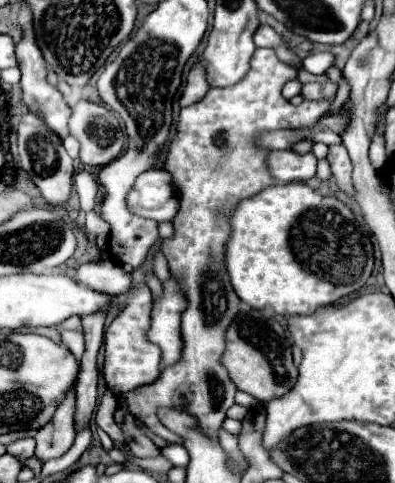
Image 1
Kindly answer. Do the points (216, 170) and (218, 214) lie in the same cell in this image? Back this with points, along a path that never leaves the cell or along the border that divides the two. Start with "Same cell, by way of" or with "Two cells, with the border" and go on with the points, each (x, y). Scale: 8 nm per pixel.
Same cell, by way of (221, 192)

